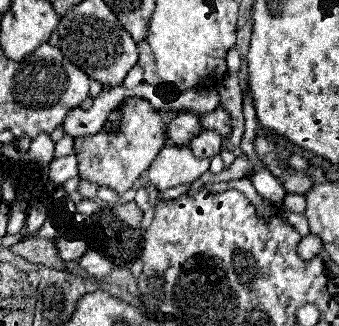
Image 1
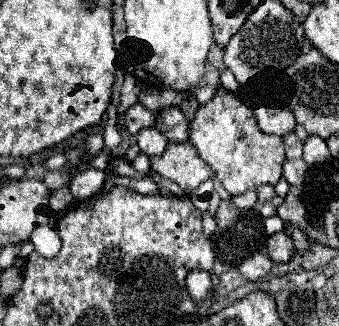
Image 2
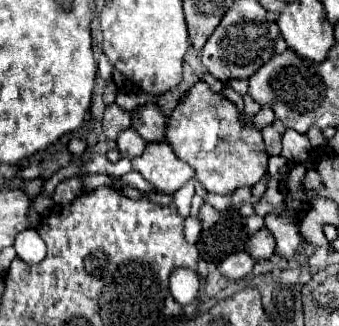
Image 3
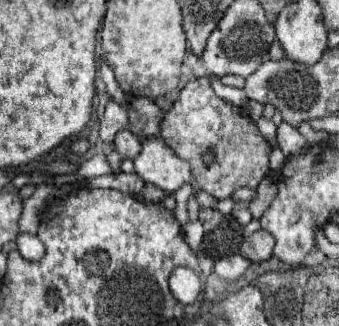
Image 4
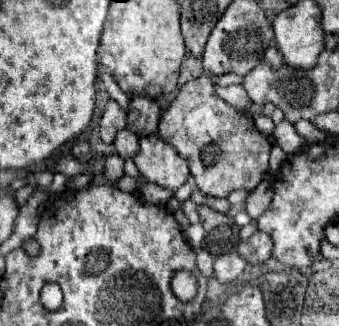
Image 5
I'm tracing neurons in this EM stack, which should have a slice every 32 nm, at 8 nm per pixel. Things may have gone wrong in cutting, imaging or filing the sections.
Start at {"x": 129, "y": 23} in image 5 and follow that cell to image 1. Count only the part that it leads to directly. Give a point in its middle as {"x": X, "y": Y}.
{"x": 192, "y": 28}

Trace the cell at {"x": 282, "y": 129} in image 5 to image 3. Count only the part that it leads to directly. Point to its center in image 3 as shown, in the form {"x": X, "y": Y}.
{"x": 296, "y": 147}

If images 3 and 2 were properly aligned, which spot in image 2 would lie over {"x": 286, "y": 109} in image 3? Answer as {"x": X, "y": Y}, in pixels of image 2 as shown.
{"x": 307, "y": 112}

